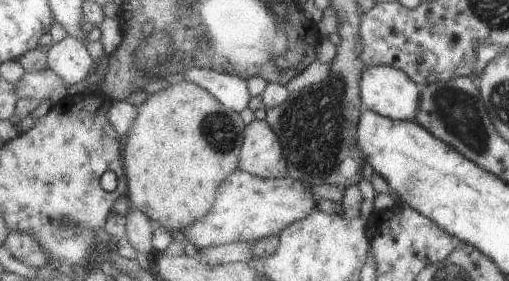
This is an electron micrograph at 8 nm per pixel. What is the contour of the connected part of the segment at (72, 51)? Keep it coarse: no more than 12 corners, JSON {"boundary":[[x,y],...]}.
{"boundary":[[68,36],[49,50],[48,67],[78,84],[98,61],[86,41]]}

